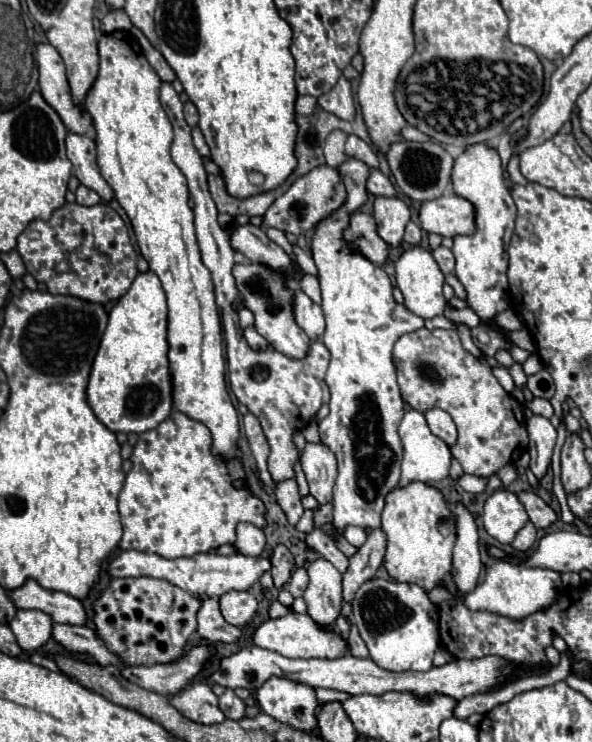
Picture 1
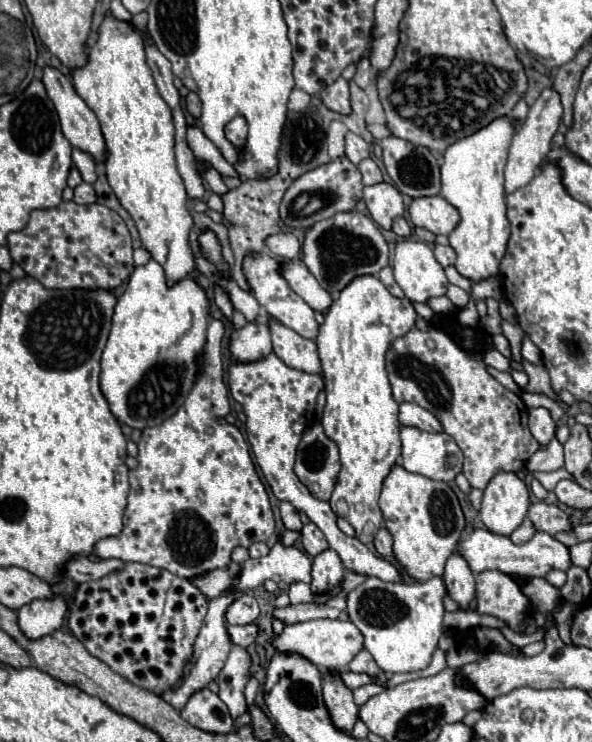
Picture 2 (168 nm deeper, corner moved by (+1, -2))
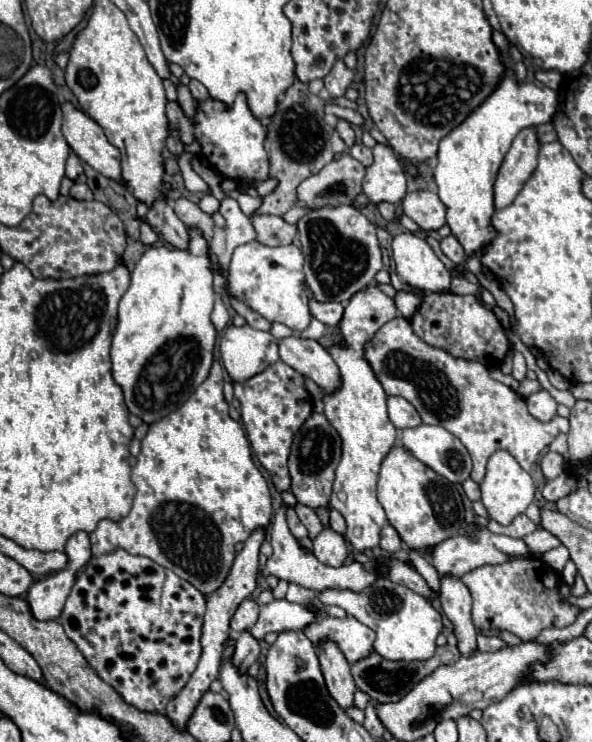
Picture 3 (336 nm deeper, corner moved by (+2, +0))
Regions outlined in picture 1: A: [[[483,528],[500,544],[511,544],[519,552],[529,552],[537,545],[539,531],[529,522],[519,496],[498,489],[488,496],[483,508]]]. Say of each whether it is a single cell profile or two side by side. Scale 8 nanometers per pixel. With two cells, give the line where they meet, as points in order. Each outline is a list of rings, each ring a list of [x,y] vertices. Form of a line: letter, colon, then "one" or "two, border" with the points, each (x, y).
A: two, border (528, 520), (514, 535), (511, 543)

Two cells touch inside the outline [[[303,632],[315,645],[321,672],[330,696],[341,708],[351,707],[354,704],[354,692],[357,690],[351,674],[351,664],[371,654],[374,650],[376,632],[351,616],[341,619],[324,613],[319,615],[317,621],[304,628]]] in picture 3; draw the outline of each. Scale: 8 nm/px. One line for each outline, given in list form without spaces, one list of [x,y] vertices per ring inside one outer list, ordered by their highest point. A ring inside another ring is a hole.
[[[324,613],[319,615],[317,621],[304,628],[303,632],[314,645],[327,639],[336,642],[350,664],[369,656],[376,640],[376,632],[356,618],[333,618]]]
[[[332,640],[320,641],[315,648],[330,696],[341,708],[351,707],[354,704],[354,692],[357,690],[351,674],[351,664]]]

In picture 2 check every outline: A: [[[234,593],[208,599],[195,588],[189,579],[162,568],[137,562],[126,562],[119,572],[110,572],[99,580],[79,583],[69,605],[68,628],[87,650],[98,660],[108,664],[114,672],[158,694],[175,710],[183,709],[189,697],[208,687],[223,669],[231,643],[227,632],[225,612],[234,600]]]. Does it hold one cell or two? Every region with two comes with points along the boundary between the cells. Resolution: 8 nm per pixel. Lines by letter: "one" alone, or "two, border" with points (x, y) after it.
A: two, border (208, 599), (207, 611), (182, 675), (167, 691), (159, 694)

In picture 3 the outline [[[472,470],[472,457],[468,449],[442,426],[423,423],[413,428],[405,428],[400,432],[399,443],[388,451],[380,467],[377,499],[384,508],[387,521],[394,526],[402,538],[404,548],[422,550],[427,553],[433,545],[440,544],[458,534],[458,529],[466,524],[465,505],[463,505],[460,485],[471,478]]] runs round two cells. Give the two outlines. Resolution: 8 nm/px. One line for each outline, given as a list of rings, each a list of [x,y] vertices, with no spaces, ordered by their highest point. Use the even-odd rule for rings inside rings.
[[[423,423],[413,428],[405,428],[399,434],[399,444],[409,453],[412,453],[413,457],[423,462],[425,466],[432,468],[436,474],[444,476],[449,482],[453,482],[457,486],[471,478],[473,463],[468,449],[456,436],[442,428],[442,426]]]
[[[399,443],[392,446],[386,454],[377,483],[378,502],[384,508],[387,521],[402,538],[406,549],[427,553],[433,545],[458,534],[458,529],[466,524],[460,486],[436,474]]]

